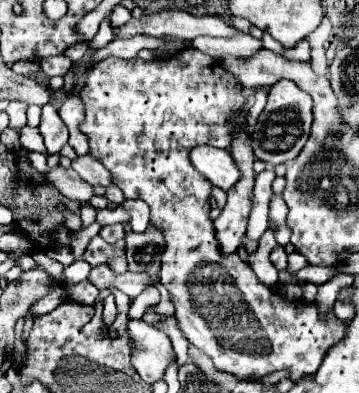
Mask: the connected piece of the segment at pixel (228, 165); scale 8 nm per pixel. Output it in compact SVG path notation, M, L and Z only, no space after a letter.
M194 146L190 150L190 162L202 176L206 176L214 186L220 186L222 190L228 190L240 178L232 156L228 154L228 150L222 148Z

